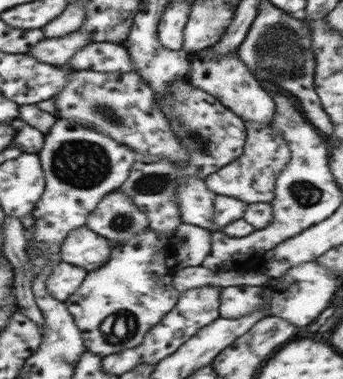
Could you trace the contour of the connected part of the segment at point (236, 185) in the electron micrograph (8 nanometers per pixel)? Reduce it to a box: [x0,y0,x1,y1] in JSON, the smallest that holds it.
[204,121,291,204]

